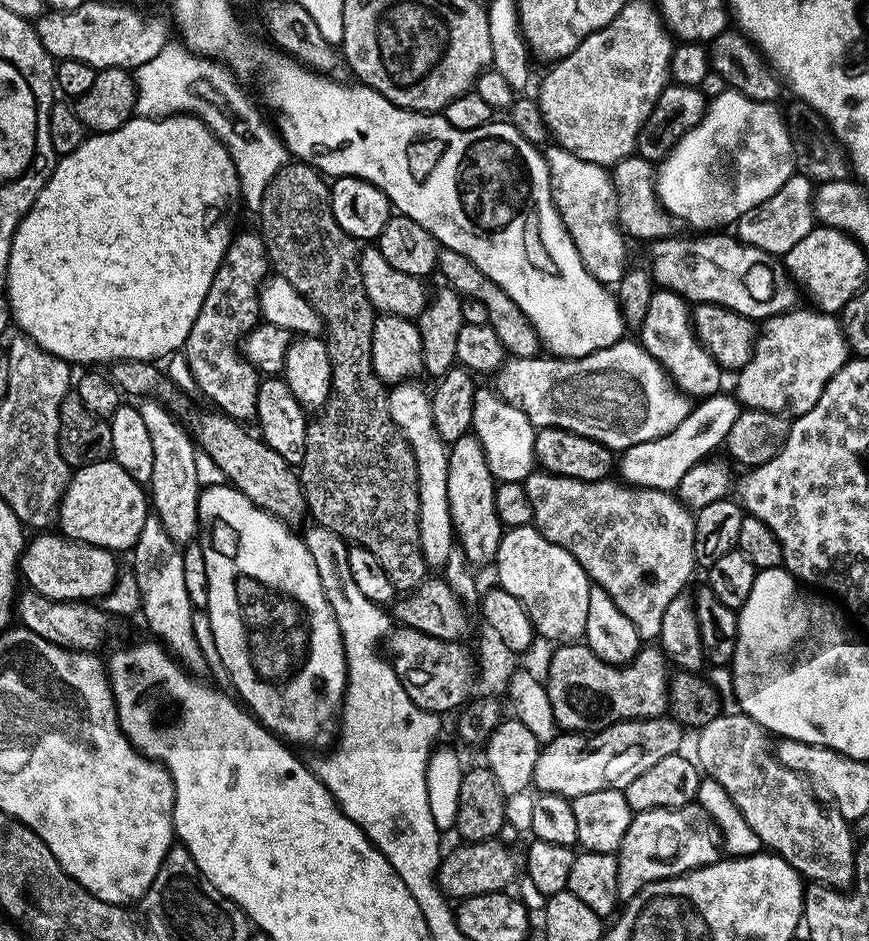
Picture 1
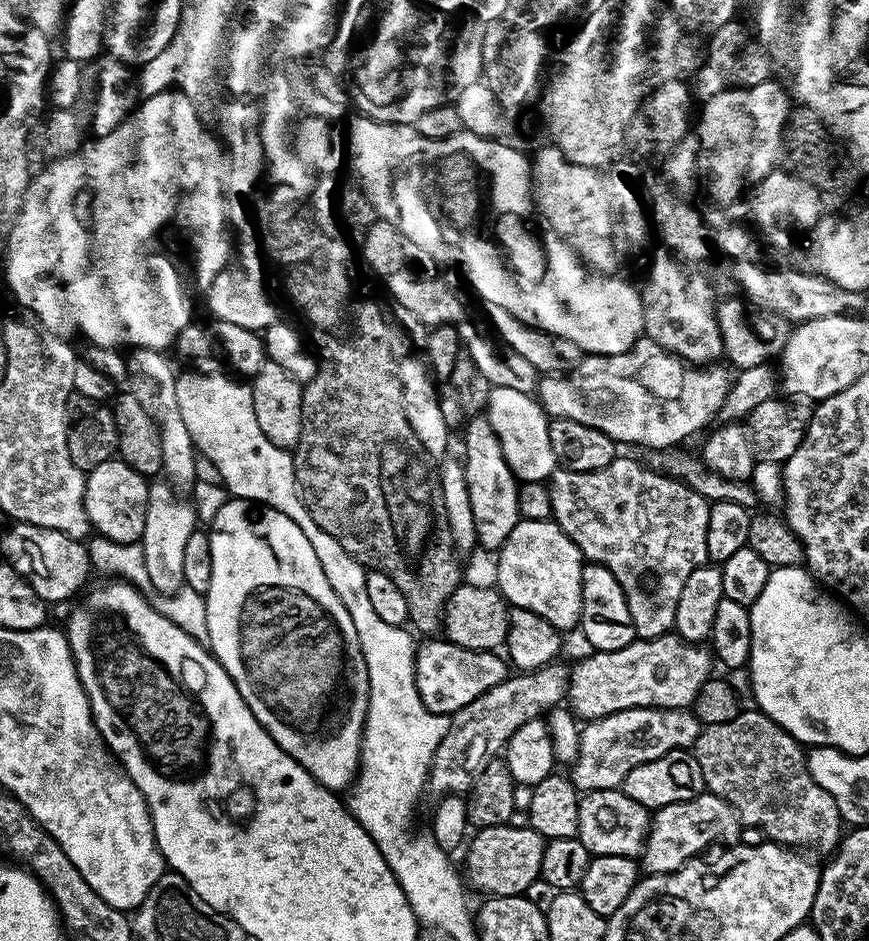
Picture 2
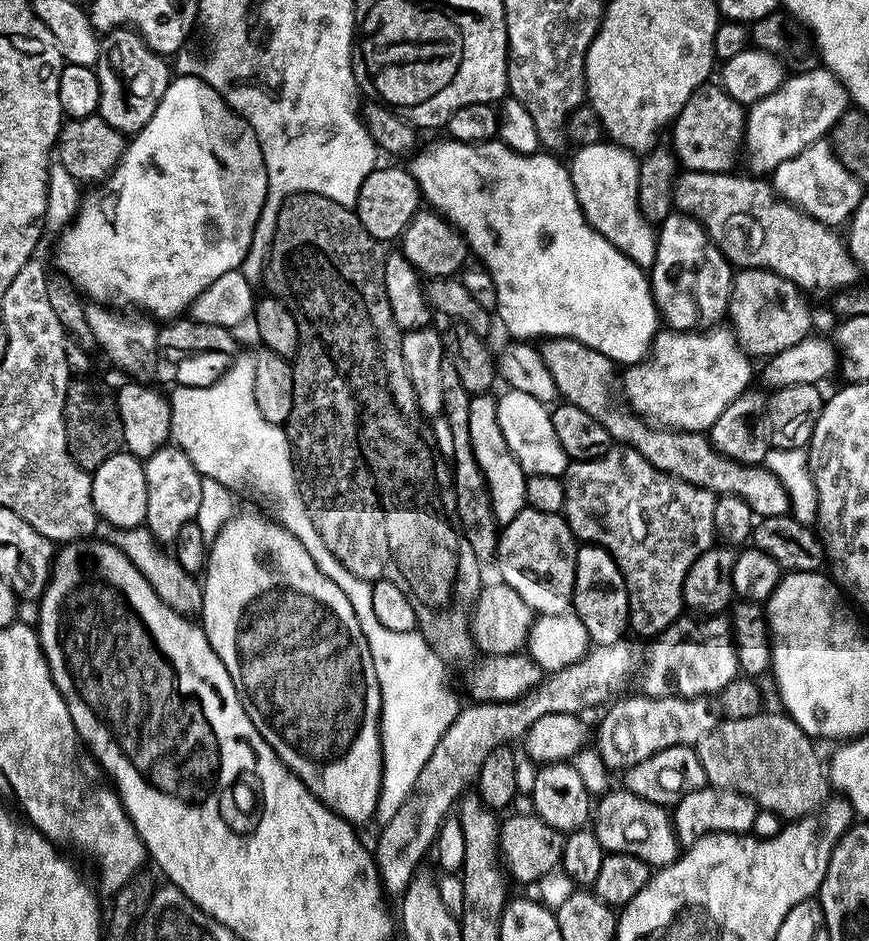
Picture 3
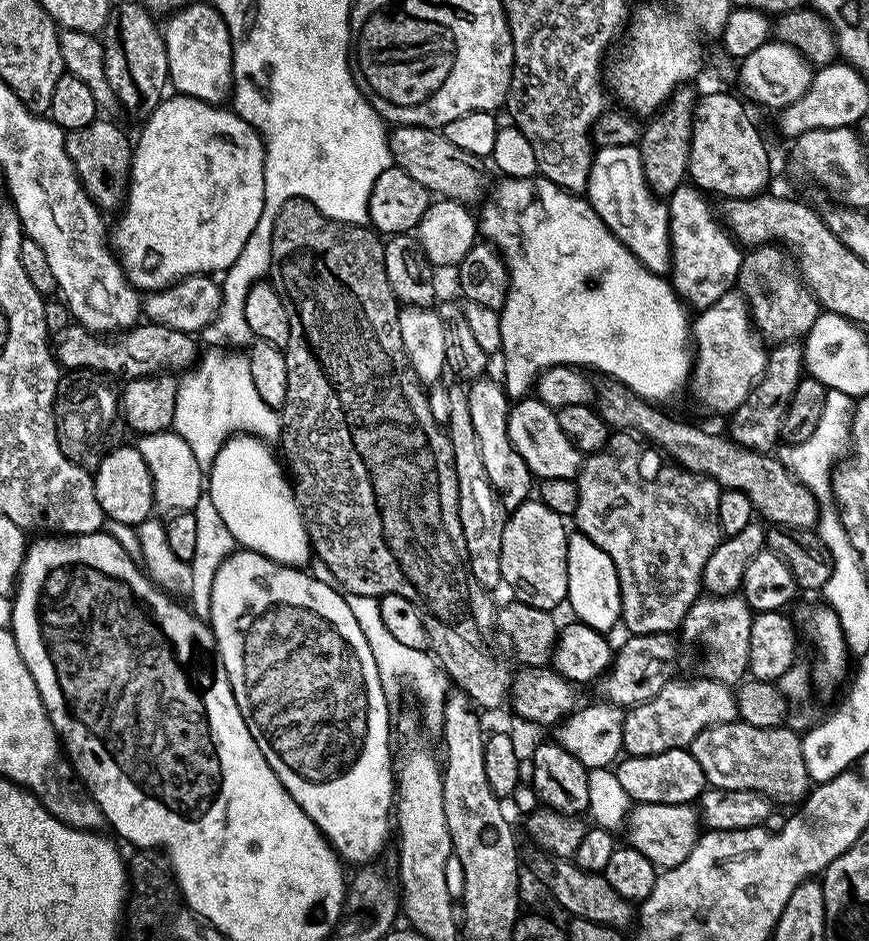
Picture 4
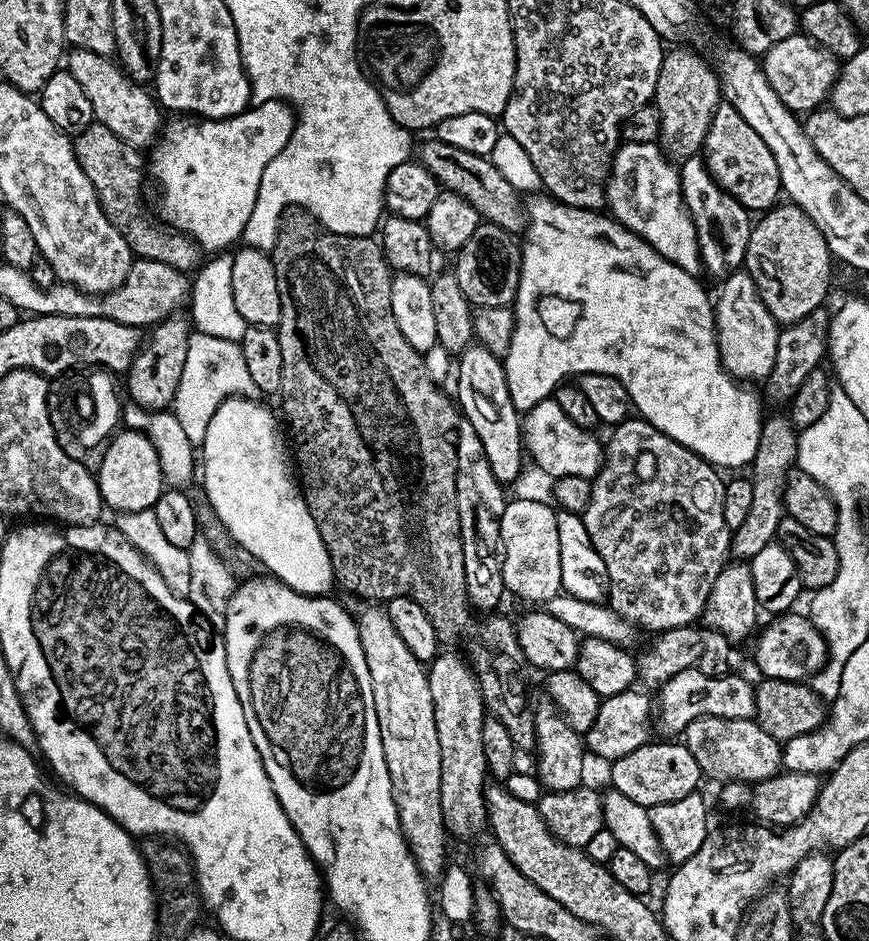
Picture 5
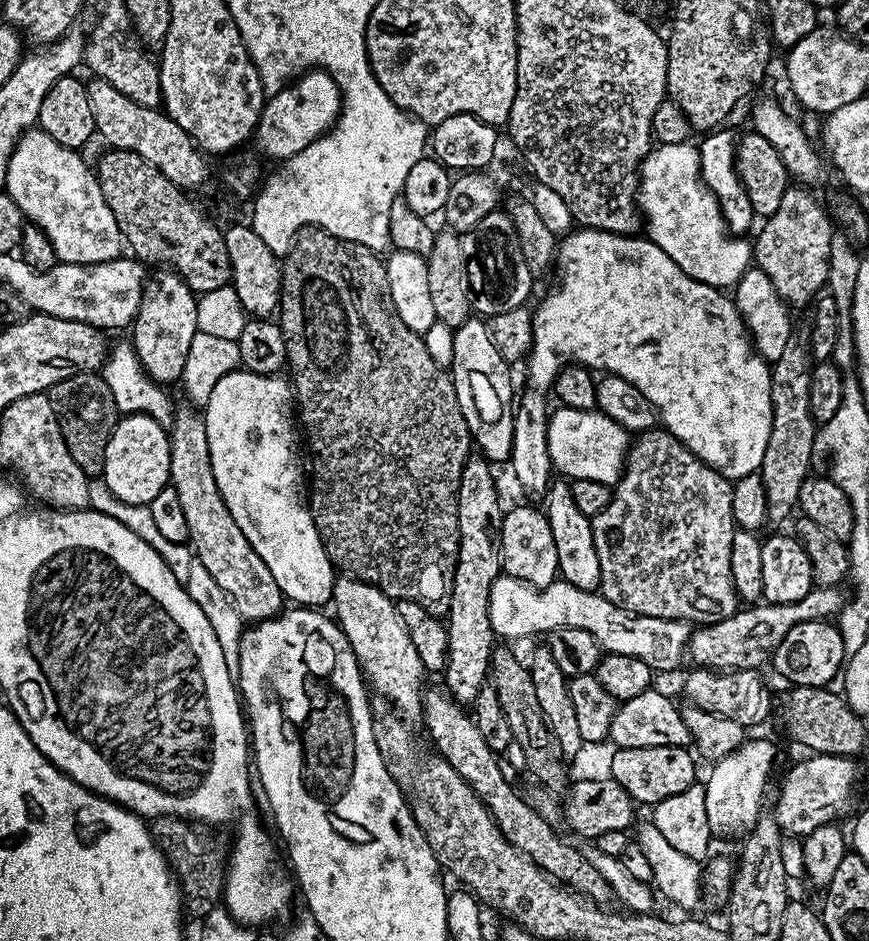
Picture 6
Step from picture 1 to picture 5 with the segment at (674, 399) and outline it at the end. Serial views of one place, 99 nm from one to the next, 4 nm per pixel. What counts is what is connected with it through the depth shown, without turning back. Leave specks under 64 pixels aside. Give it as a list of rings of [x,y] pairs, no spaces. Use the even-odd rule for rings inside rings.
[[[747,270],[733,272],[723,281],[724,289],[720,292],[720,300],[715,301],[716,309],[716,341],[720,346],[720,360],[728,373],[737,381],[767,381],[770,370],[774,370],[774,356],[778,354],[778,338],[781,325],[766,308],[766,302],[760,297],[754,278],[750,278]]]

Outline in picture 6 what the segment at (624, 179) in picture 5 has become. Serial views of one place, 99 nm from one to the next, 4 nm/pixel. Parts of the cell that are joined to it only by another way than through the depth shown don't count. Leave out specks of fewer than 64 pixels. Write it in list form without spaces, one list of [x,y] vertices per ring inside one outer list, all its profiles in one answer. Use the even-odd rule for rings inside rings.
[[[685,142],[682,144],[656,144],[644,157],[638,169],[638,211],[642,217],[643,223],[646,225],[647,239],[653,240],[659,248],[667,254],[668,257],[682,269],[687,276],[694,278],[698,282],[708,284],[712,288],[721,290],[731,289],[742,278],[742,274],[748,271],[754,260],[754,248],[751,243],[748,244],[747,239],[741,238],[739,235],[730,235],[727,228],[724,226],[724,216],[720,213],[720,202],[716,199],[711,191],[704,185],[704,181],[700,178],[700,154],[695,143]]]

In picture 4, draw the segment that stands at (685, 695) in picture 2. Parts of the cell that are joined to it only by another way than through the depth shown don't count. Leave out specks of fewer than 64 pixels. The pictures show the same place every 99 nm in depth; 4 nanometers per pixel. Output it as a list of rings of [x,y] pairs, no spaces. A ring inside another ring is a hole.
[[[704,594],[697,598],[690,606],[690,610],[684,616],[682,633],[688,640],[700,640],[702,647],[708,651],[708,661],[704,668],[709,677],[729,686],[736,686],[745,679],[748,672],[748,659],[750,658],[750,626],[752,625],[753,610],[743,598],[743,595],[733,594],[731,596],[714,596]]]

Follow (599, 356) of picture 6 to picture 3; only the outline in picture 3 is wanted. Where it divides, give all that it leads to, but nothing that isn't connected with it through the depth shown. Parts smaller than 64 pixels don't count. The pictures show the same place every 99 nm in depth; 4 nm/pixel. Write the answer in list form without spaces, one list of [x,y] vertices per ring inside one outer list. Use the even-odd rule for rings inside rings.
[[[451,138],[436,140],[433,144],[428,144],[419,149],[411,157],[410,171],[416,187],[420,189],[423,203],[433,212],[440,213],[452,227],[460,231],[464,238],[464,243],[468,245],[471,255],[477,256],[479,263],[486,271],[492,274],[494,286],[496,287],[496,308],[501,312],[500,320],[508,327],[508,332],[518,339],[524,340],[527,336],[540,336],[539,338],[551,338],[554,336],[568,336],[571,340],[582,342],[610,358],[617,366],[631,366],[640,363],[647,357],[651,347],[652,339],[656,337],[658,331],[658,313],[656,304],[652,301],[652,286],[645,269],[639,268],[636,263],[624,255],[613,246],[598,230],[594,230],[588,225],[588,220],[582,214],[578,198],[574,194],[572,178],[567,167],[564,168],[555,160],[555,155],[545,154],[537,150],[532,155],[527,156],[521,152],[515,152],[513,148],[508,148],[499,139],[493,138],[484,144],[463,144]]]

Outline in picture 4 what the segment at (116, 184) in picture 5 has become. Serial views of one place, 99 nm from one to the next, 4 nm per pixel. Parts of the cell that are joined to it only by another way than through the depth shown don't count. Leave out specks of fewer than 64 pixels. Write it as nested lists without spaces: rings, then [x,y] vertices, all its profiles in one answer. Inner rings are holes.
[[[97,118],[81,128],[73,128],[64,137],[66,154],[76,171],[76,177],[92,203],[101,210],[119,209],[128,195],[128,181],[132,174],[133,141],[116,124]]]

